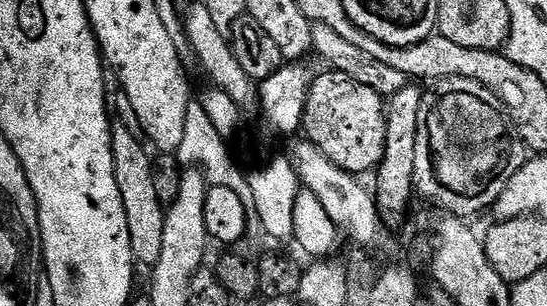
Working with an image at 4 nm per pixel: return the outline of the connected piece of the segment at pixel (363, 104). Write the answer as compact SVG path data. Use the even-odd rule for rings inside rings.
M338 71L314 78L303 116L302 132L337 167L346 173L369 174L379 168L385 155L388 102L378 88L360 85Z

